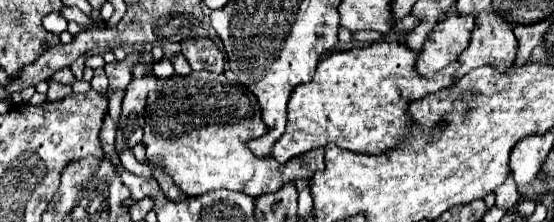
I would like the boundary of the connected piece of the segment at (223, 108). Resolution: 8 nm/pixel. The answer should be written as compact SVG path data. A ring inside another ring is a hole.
M190 72L188 76L172 76L168 80L158 82L158 92L152 92L146 102L146 128L144 128L144 146L146 158L150 162L160 164L176 182L176 186L188 196L200 196L210 190L226 188L238 190L248 196L262 196L278 192L284 184L296 182L298 178L312 180L312 174L324 170L324 152L306 152L296 156L290 164L278 164L272 156L258 158L250 152L248 142L264 136L266 124L260 116L260 104L244 84L228 82L224 74L214 72Z

